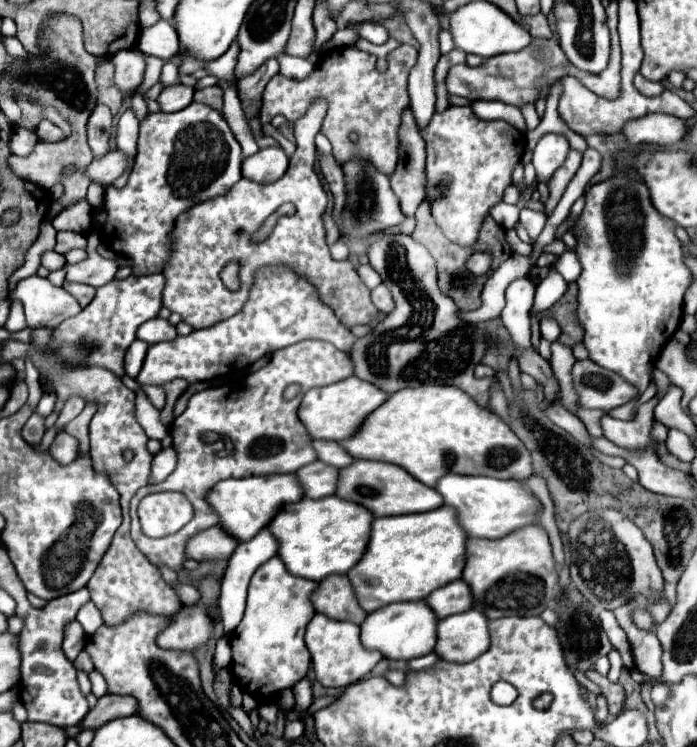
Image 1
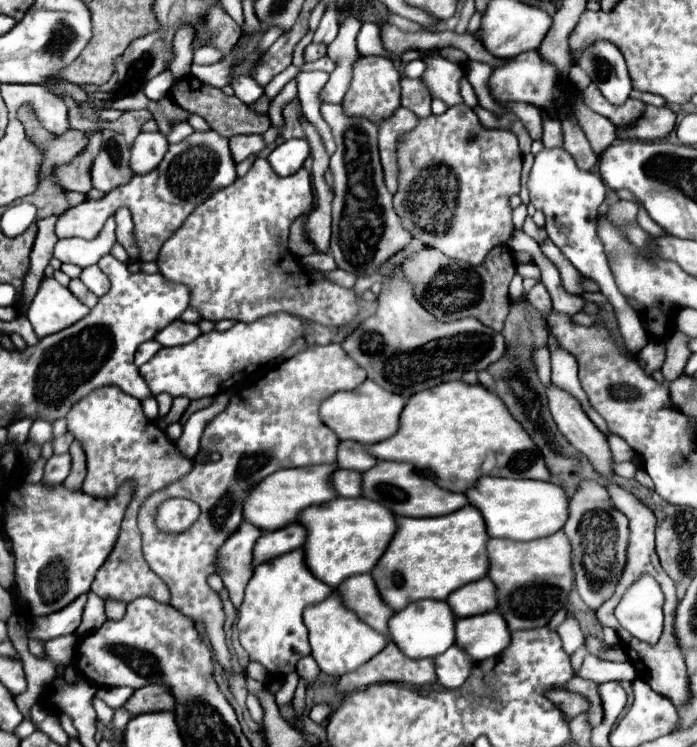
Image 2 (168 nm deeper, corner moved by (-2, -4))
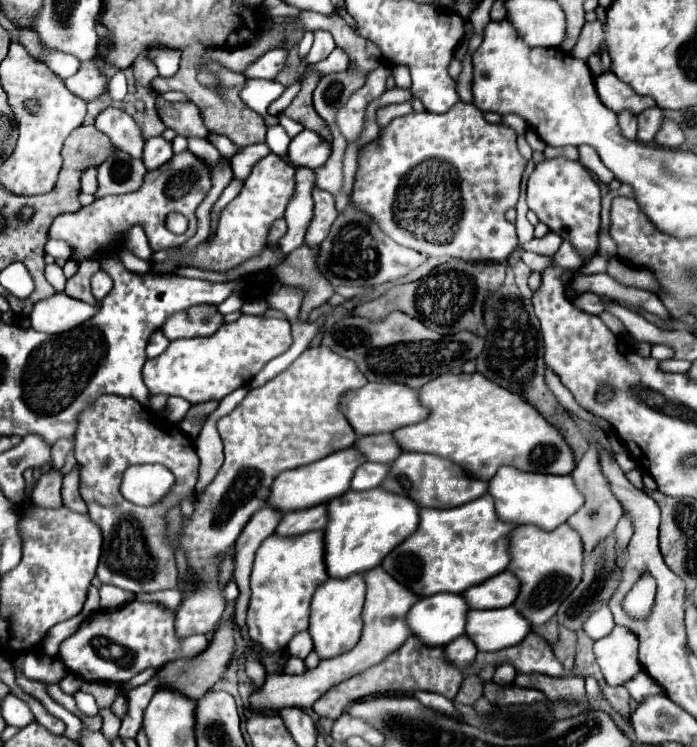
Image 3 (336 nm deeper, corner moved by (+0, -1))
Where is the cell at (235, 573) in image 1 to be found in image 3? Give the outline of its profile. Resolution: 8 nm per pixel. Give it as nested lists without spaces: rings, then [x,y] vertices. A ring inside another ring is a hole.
[[[320,505],[320,509],[304,509],[298,513],[282,515],[274,533],[280,537],[296,537],[324,527],[326,527],[326,505]]]

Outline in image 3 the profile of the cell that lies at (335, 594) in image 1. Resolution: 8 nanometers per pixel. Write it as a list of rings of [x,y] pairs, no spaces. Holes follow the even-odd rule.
[[[374,567],[364,573],[366,581],[366,603],[362,611],[362,637],[354,649],[350,649],[344,655],[338,655],[334,659],[324,659],[316,669],[310,669],[302,675],[286,675],[286,673],[268,673],[266,683],[262,689],[254,691],[250,697],[250,703],[254,709],[282,709],[282,707],[312,707],[318,697],[322,697],[330,687],[338,685],[340,681],[346,681],[348,677],[360,673],[362,669],[368,669],[370,665],[376,665],[386,657],[386,653],[392,653],[410,637],[410,631],[406,629],[404,615],[410,605],[414,605],[414,593],[406,589],[404,585],[398,585],[382,567]]]

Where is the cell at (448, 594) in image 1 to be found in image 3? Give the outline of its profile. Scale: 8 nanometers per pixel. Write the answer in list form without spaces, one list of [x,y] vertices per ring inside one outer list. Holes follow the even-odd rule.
[[[502,571],[500,575],[490,577],[490,581],[474,585],[466,589],[466,593],[462,593],[470,609],[508,607],[512,605],[516,595],[518,595],[518,579],[510,571]]]

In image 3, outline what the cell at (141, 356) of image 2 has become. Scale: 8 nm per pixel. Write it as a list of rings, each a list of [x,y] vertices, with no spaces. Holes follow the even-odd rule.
[[[158,331],[158,333],[154,333],[152,337],[150,337],[150,341],[148,341],[148,347],[146,347],[146,357],[148,359],[152,359],[152,357],[158,357],[166,347],[168,347],[168,339],[164,337],[164,333],[162,331]]]

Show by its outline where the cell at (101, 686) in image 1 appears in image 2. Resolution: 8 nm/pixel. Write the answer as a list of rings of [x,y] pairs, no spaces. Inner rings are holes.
[[[116,686],[116,688],[98,688],[96,696],[100,700],[104,700],[110,708],[120,708],[126,704],[128,696],[132,696],[132,688],[124,688],[124,686]]]

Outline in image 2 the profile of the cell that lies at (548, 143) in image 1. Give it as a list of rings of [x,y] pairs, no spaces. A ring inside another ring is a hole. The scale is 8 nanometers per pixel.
[[[544,148],[540,154],[536,154],[530,178],[528,178],[528,190],[530,200],[536,210],[542,210],[546,216],[546,232],[548,238],[562,250],[562,254],[574,264],[574,268],[584,276],[594,280],[600,286],[600,292],[610,300],[618,324],[620,324],[620,336],[624,338],[624,344],[630,352],[638,354],[648,344],[648,334],[642,328],[640,318],[636,312],[628,306],[626,298],[616,288],[614,276],[610,272],[604,246],[596,232],[596,218],[598,218],[598,206],[604,202],[606,184],[602,178],[594,172],[580,170],[574,162],[574,158],[562,150],[562,148]]]

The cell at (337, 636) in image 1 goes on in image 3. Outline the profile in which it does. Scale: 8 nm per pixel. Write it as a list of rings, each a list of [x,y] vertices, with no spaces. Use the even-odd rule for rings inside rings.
[[[352,575],[348,579],[328,579],[322,583],[310,603],[310,627],[308,633],[314,641],[314,651],[320,659],[330,659],[346,653],[354,647],[362,633],[362,607],[364,607],[366,585],[362,575]]]

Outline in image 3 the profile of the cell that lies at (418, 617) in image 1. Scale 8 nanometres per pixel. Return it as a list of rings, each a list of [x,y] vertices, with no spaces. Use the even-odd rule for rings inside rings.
[[[442,593],[418,599],[406,613],[406,625],[428,647],[444,647],[464,635],[468,607],[462,595]]]

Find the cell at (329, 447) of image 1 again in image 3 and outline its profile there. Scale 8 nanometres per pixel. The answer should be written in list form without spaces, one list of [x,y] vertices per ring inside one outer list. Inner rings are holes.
[[[390,433],[358,437],[354,443],[354,449],[374,463],[392,463],[402,453]]]

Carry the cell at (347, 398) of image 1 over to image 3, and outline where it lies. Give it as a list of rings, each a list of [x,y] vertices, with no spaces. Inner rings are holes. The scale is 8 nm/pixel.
[[[368,383],[362,389],[350,391],[340,401],[340,411],[356,431],[356,435],[374,435],[374,433],[392,433],[398,427],[422,421],[428,411],[420,405],[418,393],[406,385],[390,383]]]

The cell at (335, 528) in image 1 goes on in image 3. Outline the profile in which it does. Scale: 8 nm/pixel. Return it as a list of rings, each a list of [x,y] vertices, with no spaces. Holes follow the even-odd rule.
[[[382,489],[370,491],[346,491],[342,497],[336,497],[328,503],[328,525],[324,527],[324,563],[328,577],[346,579],[354,573],[364,573],[382,563],[382,559],[400,545],[408,535],[418,527],[418,505],[408,501],[408,497],[394,497]]]

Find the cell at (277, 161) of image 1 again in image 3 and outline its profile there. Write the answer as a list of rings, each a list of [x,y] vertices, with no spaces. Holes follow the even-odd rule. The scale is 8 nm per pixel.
[[[304,129],[288,145],[288,161],[296,167],[316,169],[330,157],[330,145],[318,133]]]

